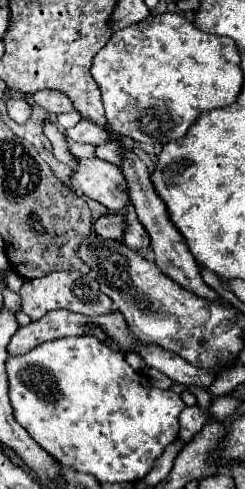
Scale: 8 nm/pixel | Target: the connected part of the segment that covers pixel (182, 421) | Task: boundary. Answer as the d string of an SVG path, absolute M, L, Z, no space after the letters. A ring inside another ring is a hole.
M197 406L185 408L179 416L179 438L189 442L197 430L201 430L201 424L209 420L209 412L201 412Z

